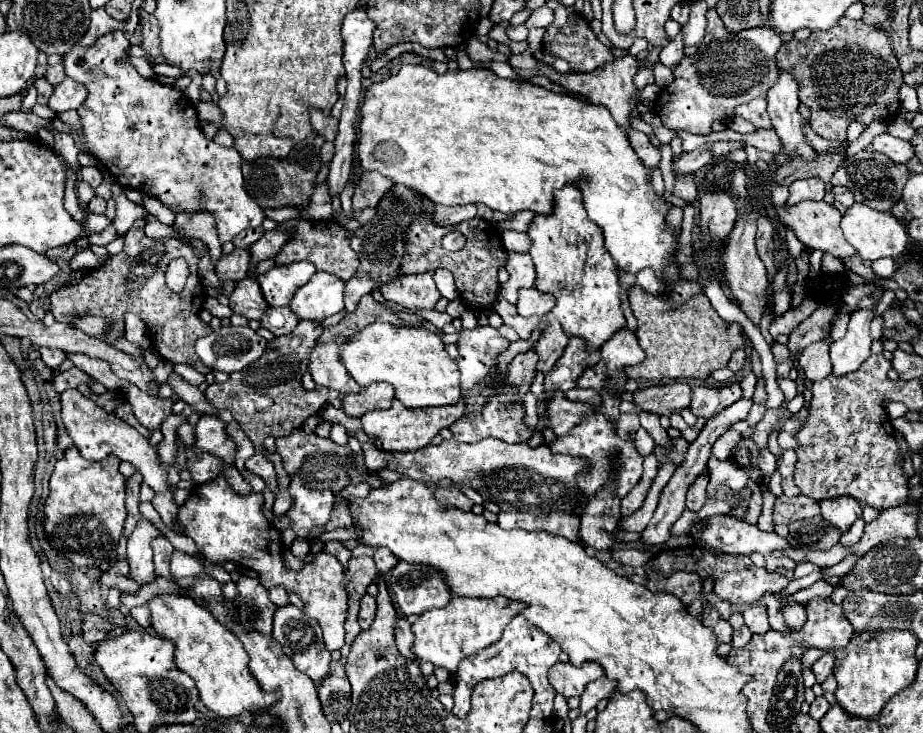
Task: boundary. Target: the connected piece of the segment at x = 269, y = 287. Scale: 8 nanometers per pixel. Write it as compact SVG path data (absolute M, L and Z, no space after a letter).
M307 261L291 263L285 267L273 267L271 271L257 275L257 281L261 285L263 297L269 307L281 307L287 305L293 293L303 287L317 269L311 267Z

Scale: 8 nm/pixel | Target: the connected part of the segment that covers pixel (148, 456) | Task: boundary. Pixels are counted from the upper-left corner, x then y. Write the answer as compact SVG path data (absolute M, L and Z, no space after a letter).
M77 389L61 393L61 417L67 427L69 437L73 439L75 447L81 451L81 457L91 459L91 461L99 461L99 459L105 459L107 455L115 455L121 461L133 463L141 471L141 475L145 477L145 483L155 491L155 497L151 501L155 511L161 515L161 519L167 527L171 527L171 529L175 527L177 505L175 505L173 493L169 491L169 485L167 485L167 469L157 463L155 447L151 447L149 441L137 429L133 429L125 421L117 419L113 413L107 413L105 409L95 405L91 399L83 397Z

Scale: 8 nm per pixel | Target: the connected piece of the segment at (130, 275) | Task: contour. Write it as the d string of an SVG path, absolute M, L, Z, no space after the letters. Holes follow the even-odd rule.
M143 221L133 223L133 227L125 233L125 247L121 253L113 255L101 267L83 275L81 281L73 285L63 285L55 293L51 293L51 313L59 323L69 323L73 315L83 315L83 313L103 315L113 323L109 335L119 337L123 335L125 329L123 313L131 311L147 323L153 345L163 359L171 363L191 363L197 371L209 373L211 369L199 363L193 349L199 337L211 333L211 327L199 319L199 309L205 299L205 289L197 275L199 257L195 255L193 247L187 245L185 241L173 237L149 239L143 229L145 229ZM175 257L185 257L189 263L187 285L181 293L173 293L165 281L167 265Z

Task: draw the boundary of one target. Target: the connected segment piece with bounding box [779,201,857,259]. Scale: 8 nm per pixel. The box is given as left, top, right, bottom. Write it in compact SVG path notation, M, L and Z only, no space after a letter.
M801 201L793 207L785 205L779 209L779 217L809 249L821 249L823 253L831 253L839 259L857 255L857 251L843 237L839 227L843 215L833 205L823 201Z

